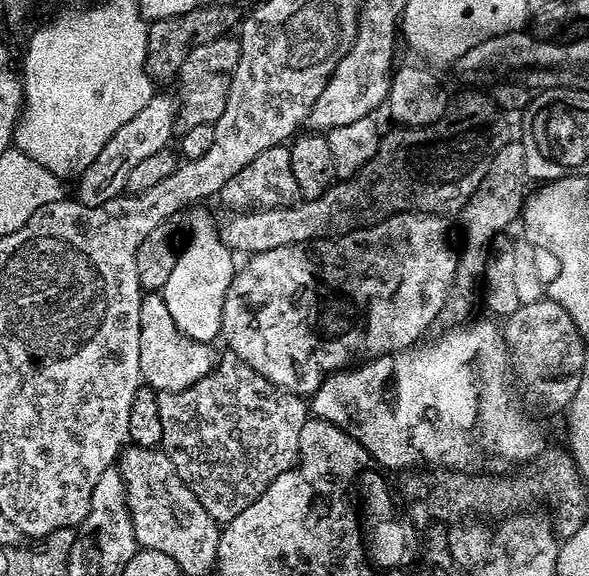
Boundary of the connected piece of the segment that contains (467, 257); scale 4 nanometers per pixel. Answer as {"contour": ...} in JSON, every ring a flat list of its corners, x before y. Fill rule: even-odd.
{"contour":[[510,140,498,152,490,172,482,180,480,187,470,196,464,205,464,247,458,250,458,265,456,268,456,287,453,289,446,307,446,318,452,324,460,324,469,317,472,310,472,285,479,283,484,276,489,253,497,238,512,221,521,217,526,195,530,190,530,179,526,172,526,152,523,141]]}

